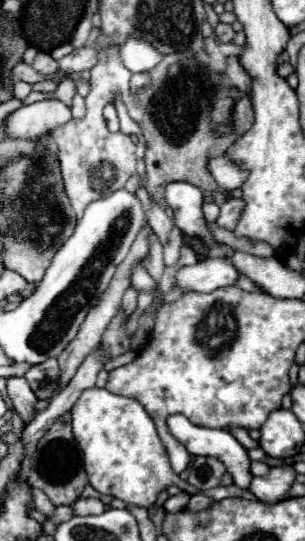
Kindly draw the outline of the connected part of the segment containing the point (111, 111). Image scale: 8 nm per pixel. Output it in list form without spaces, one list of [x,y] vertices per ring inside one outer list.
[[[108,104],[108,106],[104,108],[104,118],[106,118],[106,122],[108,122],[108,128],[110,128],[112,132],[120,130],[120,124],[118,124],[118,114],[116,114],[116,108],[114,108],[114,104]]]

